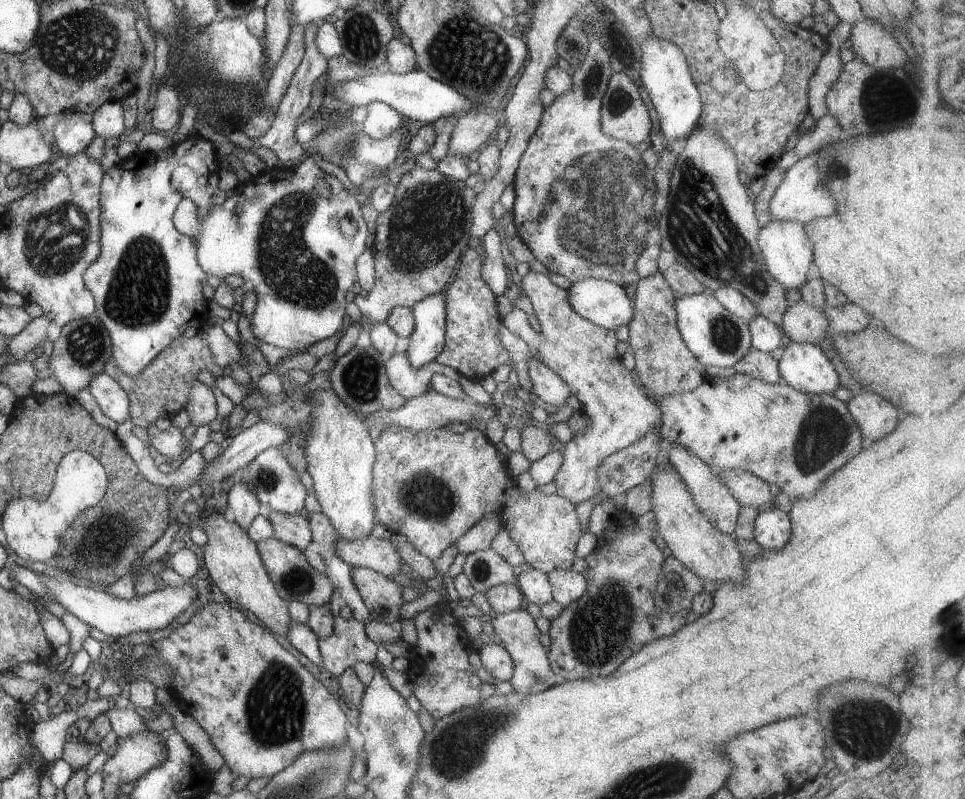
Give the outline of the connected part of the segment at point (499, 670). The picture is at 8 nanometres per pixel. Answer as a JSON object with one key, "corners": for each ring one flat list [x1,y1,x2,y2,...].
{"corners":[[487,640,478,649,483,668,485,668,492,678,498,681,511,680,514,672,514,660,510,657,508,650,503,645,494,644]]}

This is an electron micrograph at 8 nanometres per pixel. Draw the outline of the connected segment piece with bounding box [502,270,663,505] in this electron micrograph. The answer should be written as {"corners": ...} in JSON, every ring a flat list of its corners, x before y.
{"corners":[[530,270,522,278,519,291,531,301,536,317,540,321,540,332,536,332,522,310,512,309,502,323,512,334,522,338,539,361,556,372,570,386,571,397,575,397,592,426,584,434,573,436,562,448,564,462,556,472,554,484,557,494,578,505,600,493,596,468,600,462,621,449,629,449,634,442,648,436,648,432,661,434,663,415,639,388,632,374,622,366,616,346,619,342,614,329,604,329,579,316,568,301,568,292,556,286,547,276]]}

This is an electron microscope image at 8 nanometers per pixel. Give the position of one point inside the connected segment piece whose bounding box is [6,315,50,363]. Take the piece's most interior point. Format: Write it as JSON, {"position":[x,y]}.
{"position":[35,334]}

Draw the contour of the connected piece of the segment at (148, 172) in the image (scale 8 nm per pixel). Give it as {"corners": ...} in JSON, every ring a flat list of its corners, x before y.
{"corners":[[194,134,188,136,184,142,176,143,172,149,172,154,166,156,164,160,159,160,156,158,156,155,137,152,133,156,126,158,126,160,122,160,115,166,112,166,112,168,104,174,100,188,99,201,101,205,101,252,97,260,94,260,94,262,86,268,83,277,86,288,88,288,88,291,92,292,96,302,95,314,102,324,104,324,106,330,108,330,113,346,113,360,116,366,120,368,126,376,129,376,131,380,136,378,144,368,147,368,148,364,150,364,164,348,167,348,177,337,180,338,180,336,183,336,188,328,194,327,197,330,203,329,210,318,208,300,202,294,204,286,207,284,207,274,200,268,200,264,198,264,198,260,196,260,196,242,194,242,192,238,178,232,172,222,172,216,174,215,176,206,178,206,180,200,184,198,192,200,195,207,201,211,201,214,206,214,206,212,212,208,213,204,210,198,212,198,214,192,219,189,219,174,221,171,220,157,210,140,195,136]]}

